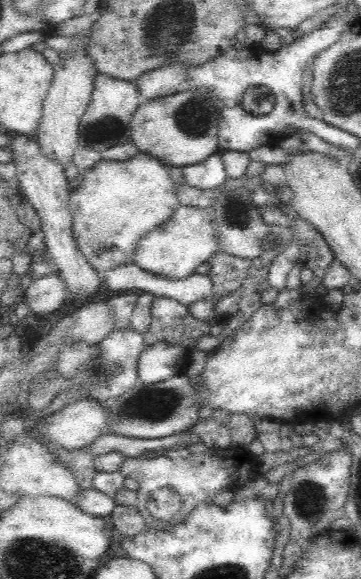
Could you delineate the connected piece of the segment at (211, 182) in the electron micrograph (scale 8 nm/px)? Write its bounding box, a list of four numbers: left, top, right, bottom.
[183,153,228,190]

